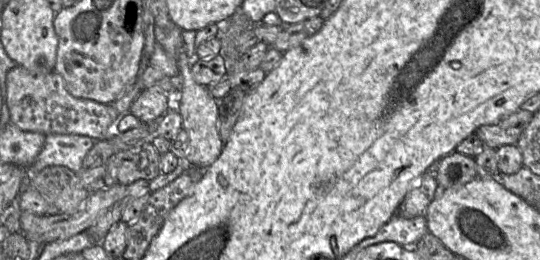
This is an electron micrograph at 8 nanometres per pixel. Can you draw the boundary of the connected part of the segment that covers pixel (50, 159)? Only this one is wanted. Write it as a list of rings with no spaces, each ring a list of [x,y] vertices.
[[[49,134],[45,136],[42,150],[34,163],[26,169],[26,176],[33,177],[41,170],[49,166],[63,166],[77,173],[83,160],[95,145],[95,140],[84,135]]]

